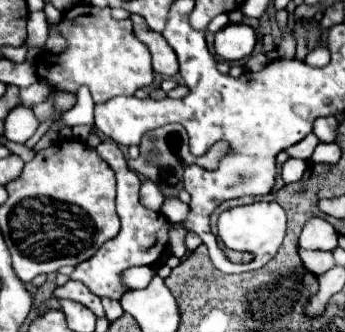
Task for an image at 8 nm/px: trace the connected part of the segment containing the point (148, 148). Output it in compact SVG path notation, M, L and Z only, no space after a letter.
M179 123L167 124L161 129L153 129L149 131L141 145L139 145L139 157L137 159L129 159L129 167L141 175L145 175L147 179L151 179L153 183L157 183L159 191L169 199L169 197L179 197L179 191L183 189L183 171L185 167L193 165L195 161L207 161L207 167L217 167L219 161L223 159L223 155L227 155L229 147L227 143L219 141L215 143L209 153L205 153L203 157L193 157L191 151L189 151L189 145L187 145L187 131L183 129L183 126Z

